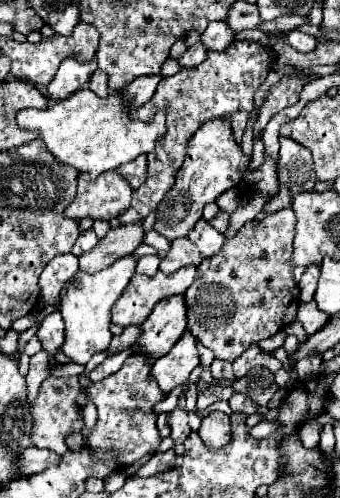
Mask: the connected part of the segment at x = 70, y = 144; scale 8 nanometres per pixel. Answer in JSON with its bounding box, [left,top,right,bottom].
[17,89,165,177]

